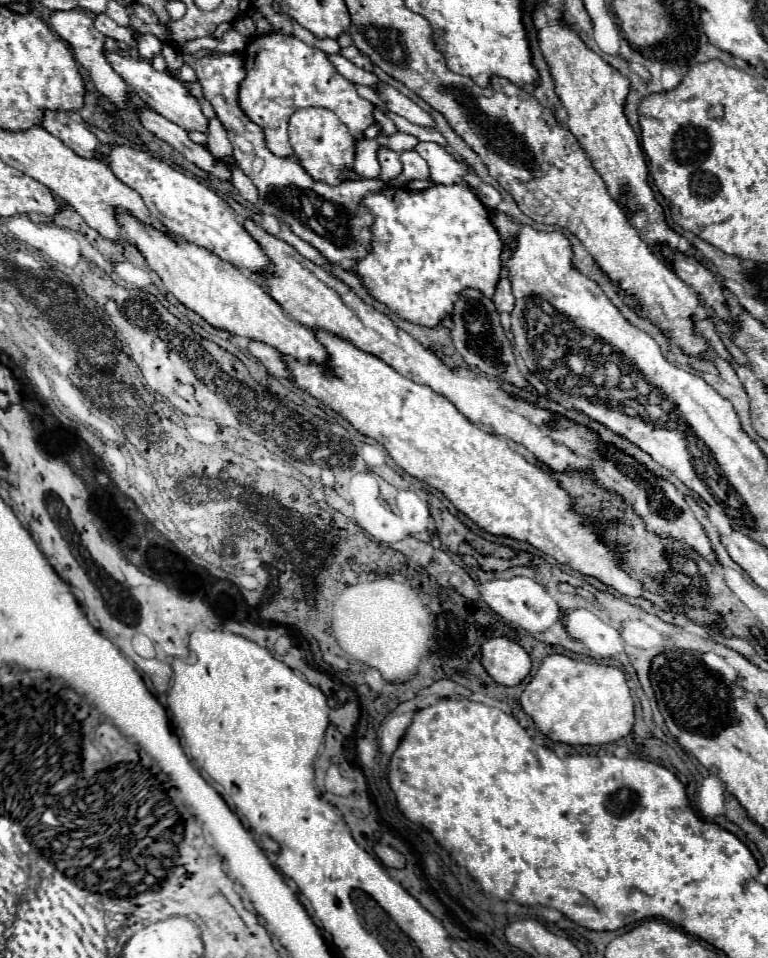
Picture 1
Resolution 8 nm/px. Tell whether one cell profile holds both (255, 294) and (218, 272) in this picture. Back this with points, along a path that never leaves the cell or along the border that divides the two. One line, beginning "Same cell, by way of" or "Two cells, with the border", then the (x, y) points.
Same cell, by way of (237, 287)

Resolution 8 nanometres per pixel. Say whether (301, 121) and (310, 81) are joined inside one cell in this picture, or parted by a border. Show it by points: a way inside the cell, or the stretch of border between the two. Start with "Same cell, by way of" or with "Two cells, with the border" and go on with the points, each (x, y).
Two cells, with the border (295, 157), (295, 152), (292, 150), (291, 143), (289, 143), (288, 124), (293, 113), (305, 107), (322, 107), (333, 111), (347, 126), (353, 139)

